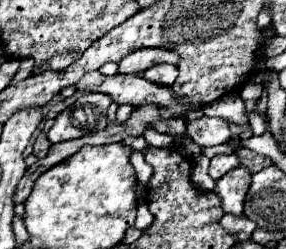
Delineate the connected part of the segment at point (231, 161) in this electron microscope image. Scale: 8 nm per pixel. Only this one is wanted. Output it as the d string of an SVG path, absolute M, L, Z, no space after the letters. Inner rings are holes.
M233 153L233 155L217 155L211 159L211 167L209 167L209 175L217 181L219 177L223 177L225 173L229 173L231 169L239 167L241 161L239 157Z

